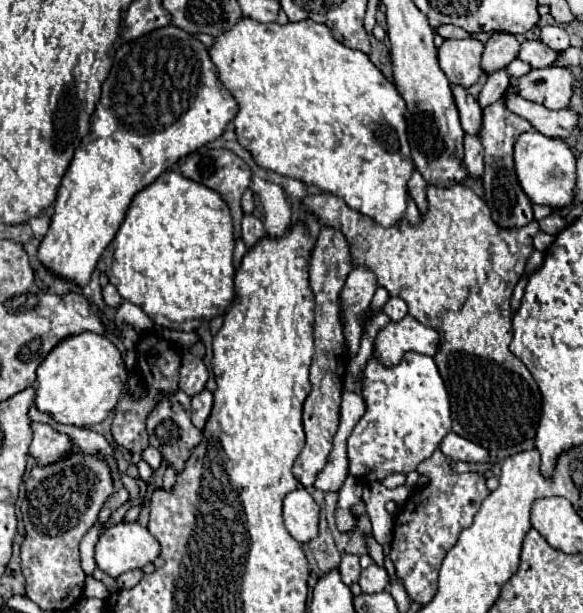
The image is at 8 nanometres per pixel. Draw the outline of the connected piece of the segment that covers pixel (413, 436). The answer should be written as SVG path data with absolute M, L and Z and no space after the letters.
M406 353L400 365L384 367L378 359L370 359L362 375L362 395L366 399L366 413L356 423L352 435L348 437L348 459L350 475L354 475L362 485L382 481L392 473L410 473L416 471L418 463L428 459L440 445L446 433L450 433L450 397L446 385L438 373L438 367L432 357L422 353Z

